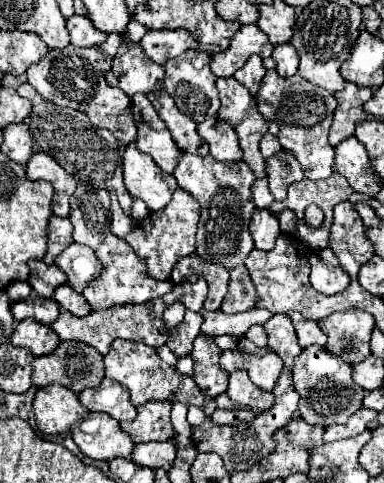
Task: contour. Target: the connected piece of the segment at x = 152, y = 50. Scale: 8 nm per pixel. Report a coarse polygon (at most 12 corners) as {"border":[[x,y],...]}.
{"border":[[149,30],[141,46],[159,64],[195,48],[221,52],[202,45],[187,30]]}

